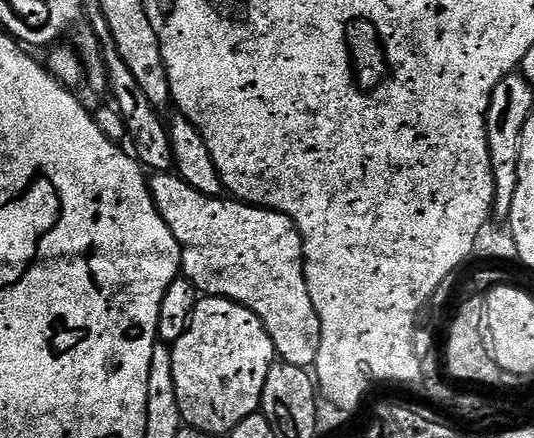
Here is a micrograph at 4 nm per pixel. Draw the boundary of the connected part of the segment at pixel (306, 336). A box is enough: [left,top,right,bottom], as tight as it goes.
[149,172,320,370]

